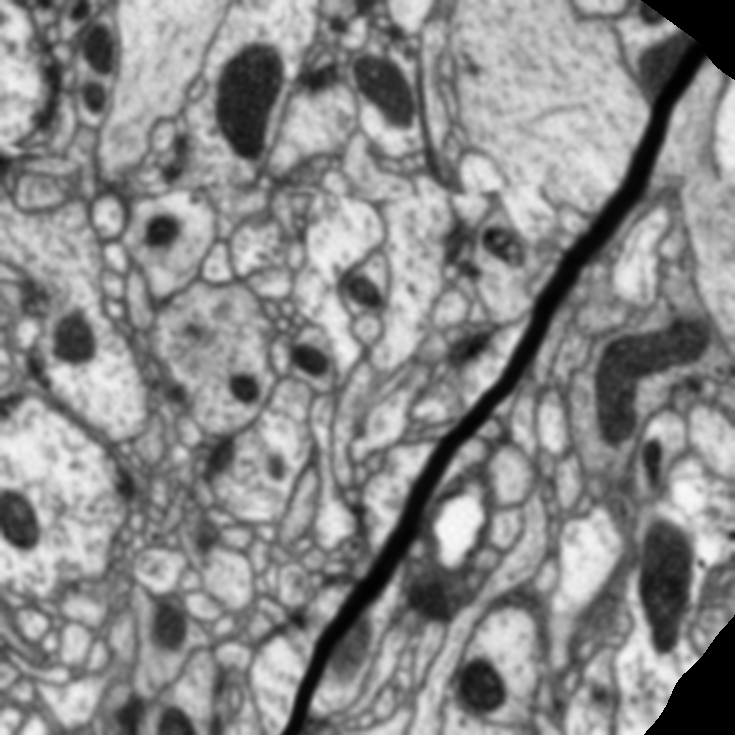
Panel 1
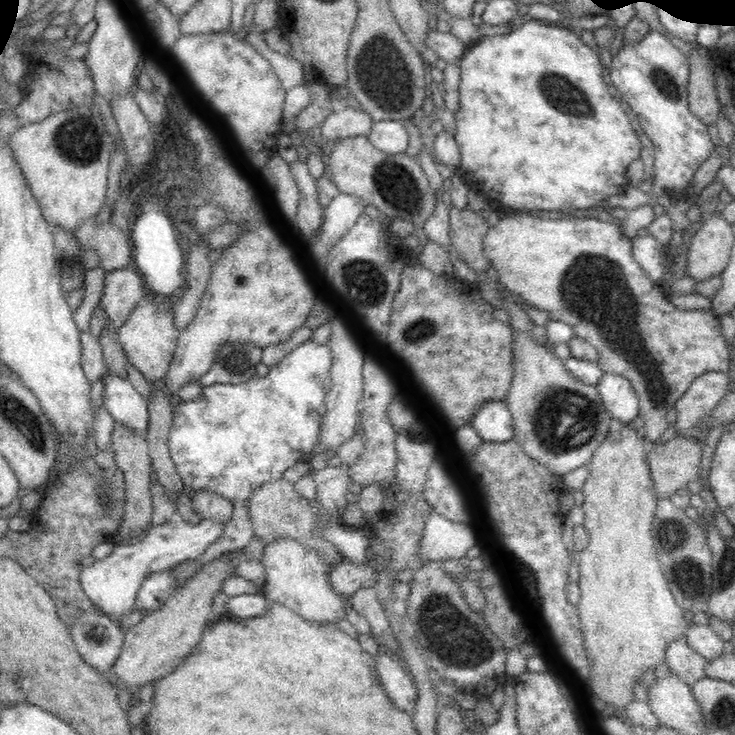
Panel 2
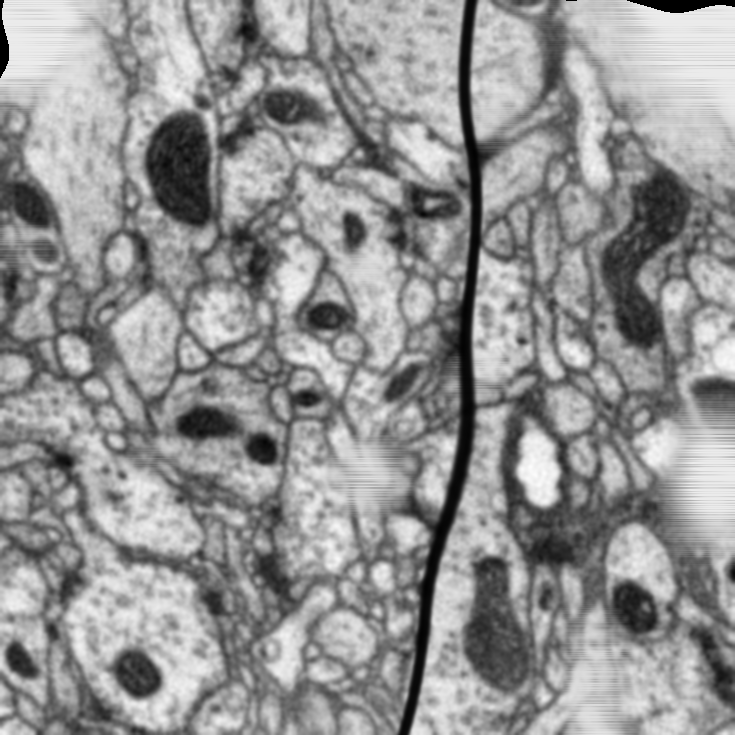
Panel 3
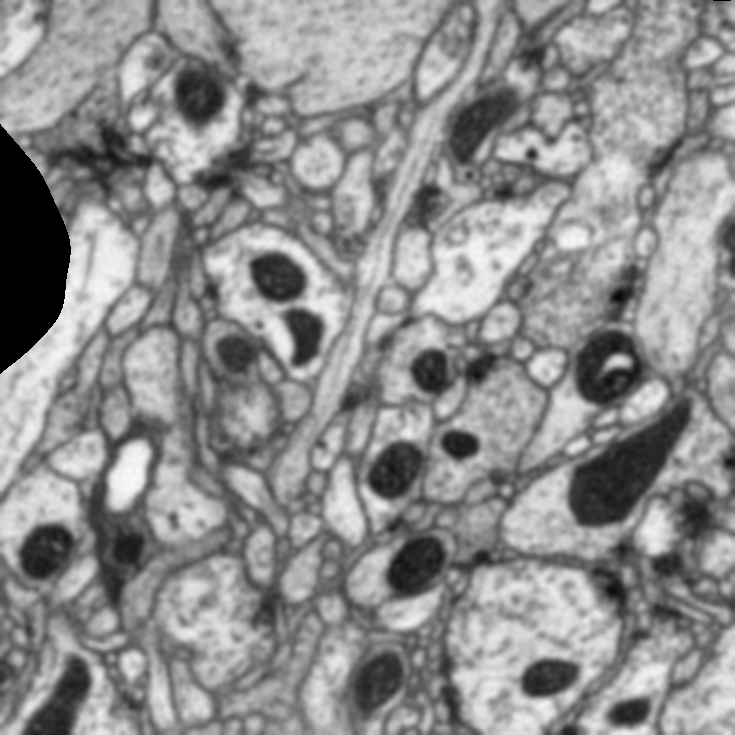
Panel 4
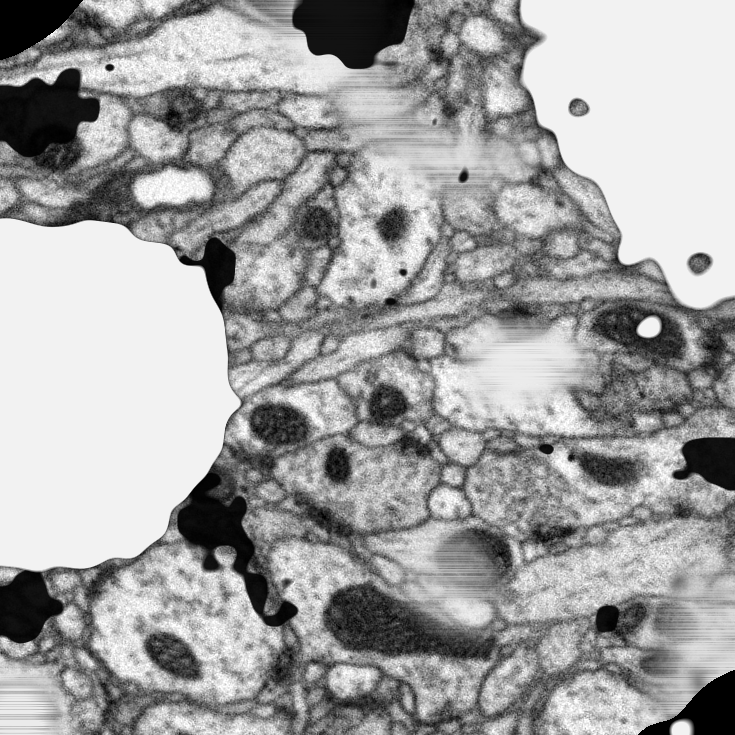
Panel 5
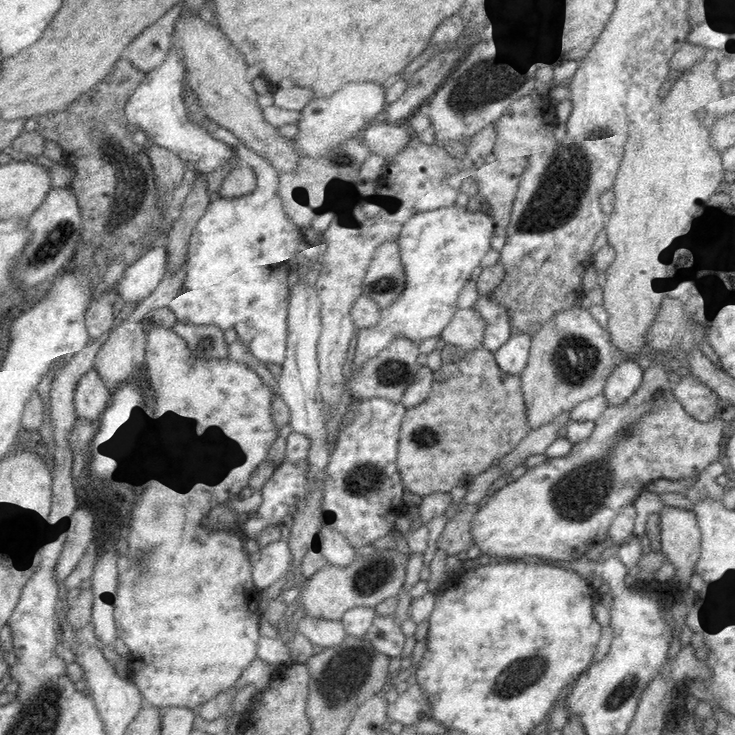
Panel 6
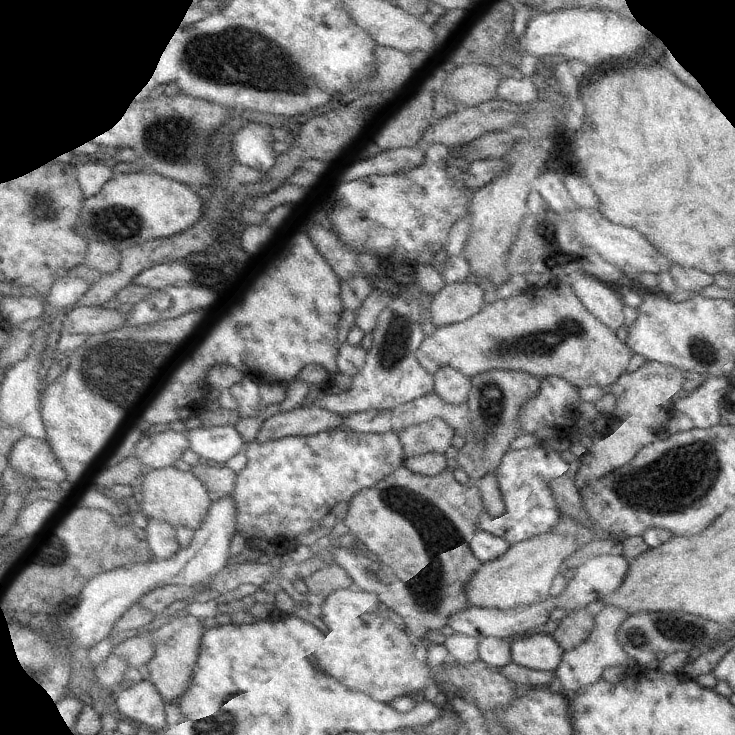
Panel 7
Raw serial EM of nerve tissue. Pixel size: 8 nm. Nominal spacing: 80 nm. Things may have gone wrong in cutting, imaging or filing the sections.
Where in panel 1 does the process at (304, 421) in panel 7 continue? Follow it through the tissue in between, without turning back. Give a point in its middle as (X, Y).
(301, 516)

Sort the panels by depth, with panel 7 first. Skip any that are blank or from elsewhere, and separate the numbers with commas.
7, 3, 1, 6, 2, 5, 4

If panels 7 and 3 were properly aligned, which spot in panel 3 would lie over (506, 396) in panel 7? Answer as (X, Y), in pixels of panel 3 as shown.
(316, 304)

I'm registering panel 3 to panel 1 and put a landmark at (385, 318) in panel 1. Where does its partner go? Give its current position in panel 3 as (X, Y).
(365, 328)

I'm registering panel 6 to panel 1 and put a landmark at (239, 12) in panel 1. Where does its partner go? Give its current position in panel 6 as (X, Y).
(649, 106)

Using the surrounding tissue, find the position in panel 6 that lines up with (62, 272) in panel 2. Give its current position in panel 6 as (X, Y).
(23, 417)

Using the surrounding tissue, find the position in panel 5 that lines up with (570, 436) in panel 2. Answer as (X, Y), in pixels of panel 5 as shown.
(493, 560)

